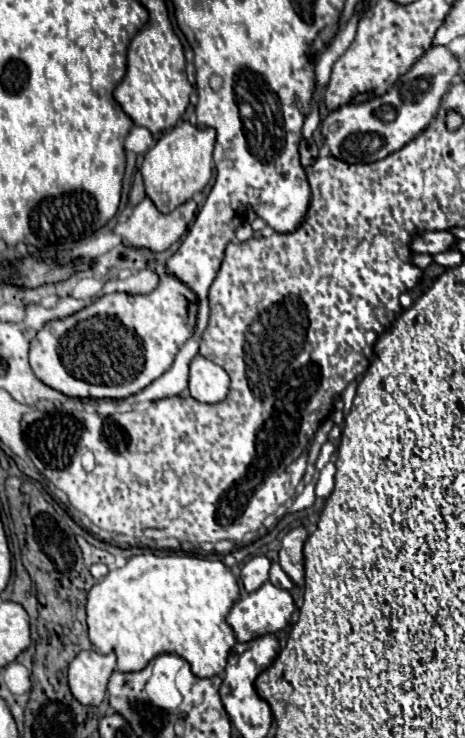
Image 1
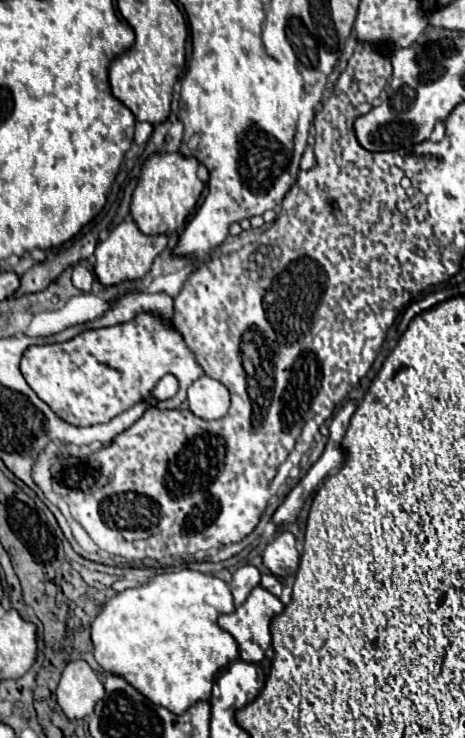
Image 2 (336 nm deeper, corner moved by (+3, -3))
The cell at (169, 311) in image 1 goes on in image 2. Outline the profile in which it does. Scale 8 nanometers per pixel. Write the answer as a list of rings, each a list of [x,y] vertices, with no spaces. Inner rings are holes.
[[[139,313],[127,323],[119,323],[103,329],[87,329],[65,343],[51,345],[31,345],[21,359],[21,373],[27,385],[37,393],[41,401],[45,401],[63,421],[87,427],[97,423],[107,423],[115,415],[127,411],[129,407],[143,401],[151,389],[159,383],[159,379],[167,373],[173,373],[179,381],[179,391],[165,403],[159,403],[161,409],[177,409],[187,399],[187,387],[203,375],[203,369],[197,365],[193,353],[181,339],[181,333],[163,317],[155,313]]]

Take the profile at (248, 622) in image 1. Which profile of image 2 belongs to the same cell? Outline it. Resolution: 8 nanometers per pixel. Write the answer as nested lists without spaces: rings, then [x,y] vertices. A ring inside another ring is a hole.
[[[261,585],[255,587],[251,591],[251,595],[247,597],[247,601],[237,607],[233,613],[229,615],[221,615],[219,617],[219,627],[225,629],[235,641],[237,641],[237,647],[239,647],[239,657],[243,661],[249,661],[249,663],[259,663],[263,657],[265,657],[265,651],[267,647],[271,645],[271,619],[281,615],[283,613],[283,603],[279,601],[279,597],[275,597],[273,593],[269,593],[267,589],[263,589]]]

